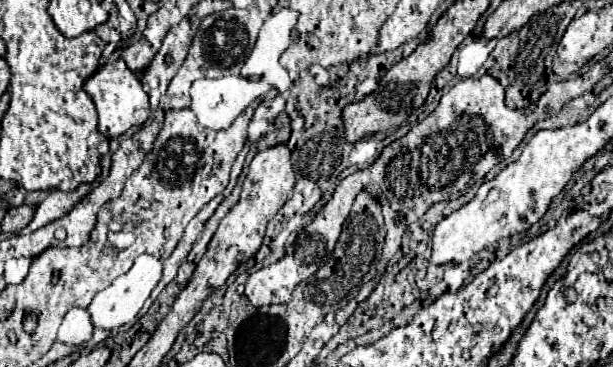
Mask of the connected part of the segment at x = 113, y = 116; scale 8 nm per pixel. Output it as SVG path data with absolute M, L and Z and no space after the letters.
M121 58L101 66L93 76L89 76L83 90L93 98L99 114L99 132L107 138L117 138L125 134L129 128L141 126L151 114L149 96L143 92L139 78L125 66Z

